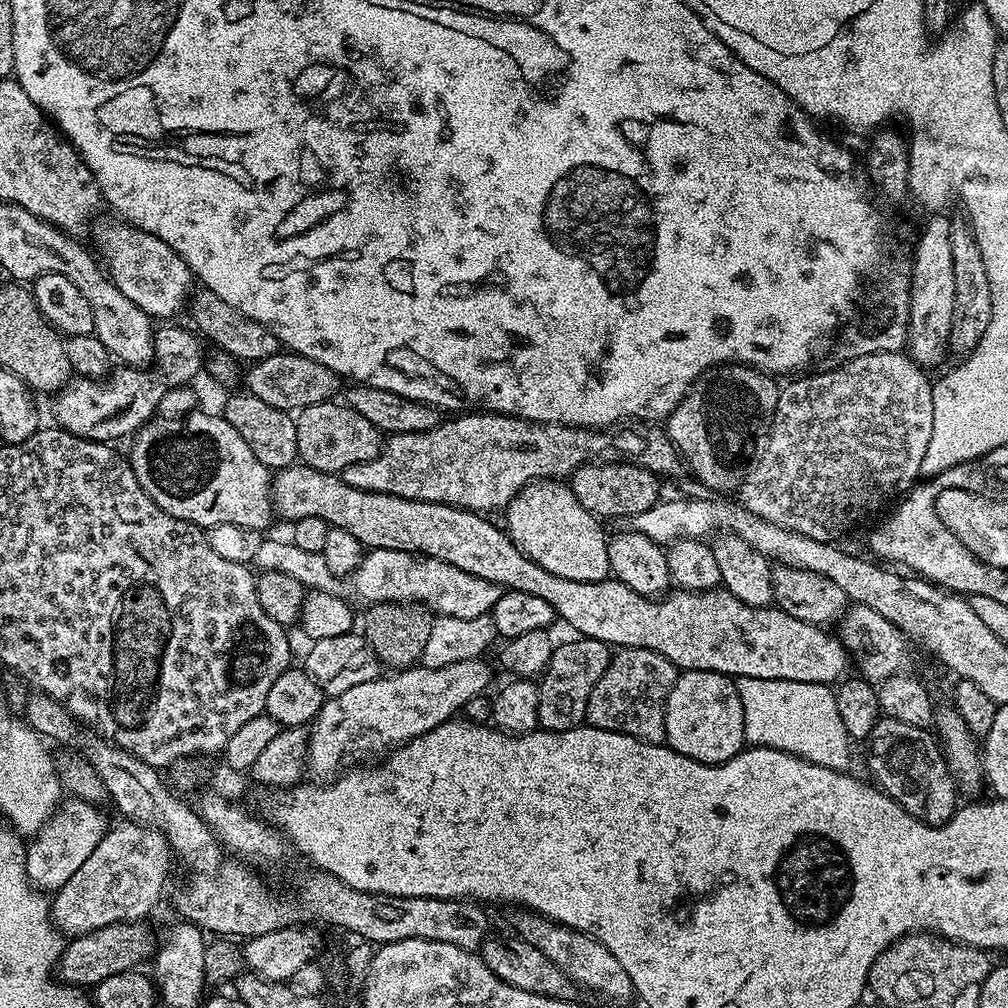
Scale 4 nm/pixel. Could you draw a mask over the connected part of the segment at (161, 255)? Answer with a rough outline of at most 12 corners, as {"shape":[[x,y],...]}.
{"shape":[[119,218],[90,228],[108,279],[160,322],[189,303],[190,266]]}

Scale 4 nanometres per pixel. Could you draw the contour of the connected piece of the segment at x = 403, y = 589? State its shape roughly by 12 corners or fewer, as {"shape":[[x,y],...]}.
{"shape":[[381,548],[351,573],[365,605],[491,613],[502,591],[450,562]]}

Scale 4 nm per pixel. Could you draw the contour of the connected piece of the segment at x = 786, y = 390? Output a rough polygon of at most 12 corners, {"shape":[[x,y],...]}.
{"shape":[[903,351],[781,387],[738,489],[827,544],[921,479],[933,381]]}

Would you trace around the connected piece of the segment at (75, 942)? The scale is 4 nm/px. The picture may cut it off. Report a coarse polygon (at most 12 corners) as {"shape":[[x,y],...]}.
{"shape":[[144,922],[69,939],[59,979],[94,986],[139,969],[158,939]]}

